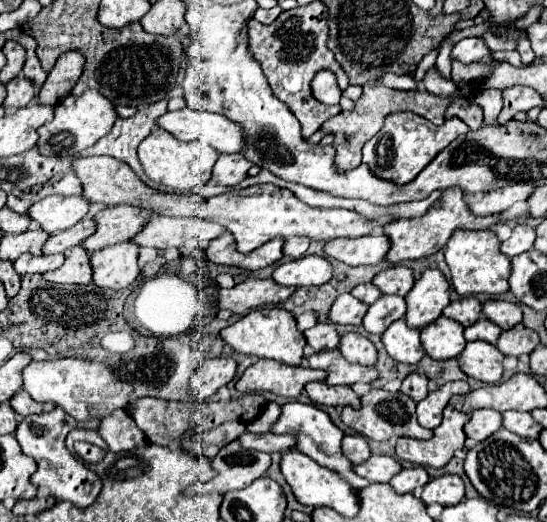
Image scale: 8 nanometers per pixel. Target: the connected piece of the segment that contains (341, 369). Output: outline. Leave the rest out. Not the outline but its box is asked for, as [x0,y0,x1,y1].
[306,349,378,387]

